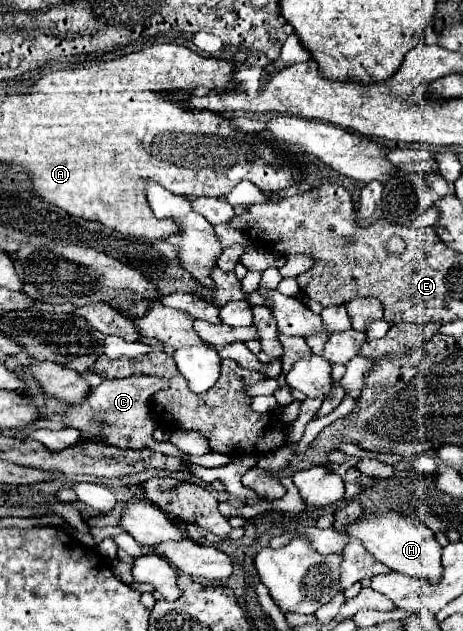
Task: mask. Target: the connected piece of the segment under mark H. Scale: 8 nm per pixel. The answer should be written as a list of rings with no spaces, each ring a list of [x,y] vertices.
[[[376,508],[374,512],[364,516],[356,524],[348,524],[346,532],[348,532],[348,536],[358,538],[364,544],[364,548],[376,560],[386,564],[390,570],[408,574],[408,576],[416,576],[420,580],[428,580],[434,586],[440,582],[440,578],[442,578],[442,560],[440,560],[442,546],[436,542],[434,532],[428,526],[424,526],[422,522],[418,522],[416,518],[404,516],[396,510]]]

